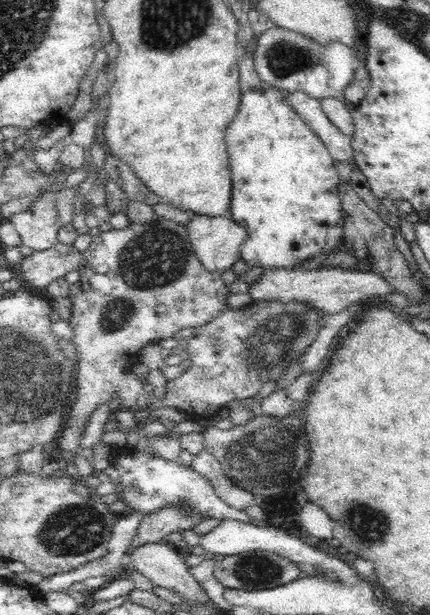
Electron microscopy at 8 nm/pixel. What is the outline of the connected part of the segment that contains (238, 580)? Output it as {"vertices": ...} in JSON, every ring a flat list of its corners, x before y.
{"vertices":[[255,550,249,553,228,555,216,562,213,571,218,583,225,589,259,591,274,589,302,578,304,573,301,572,301,567,285,556,270,551]]}

